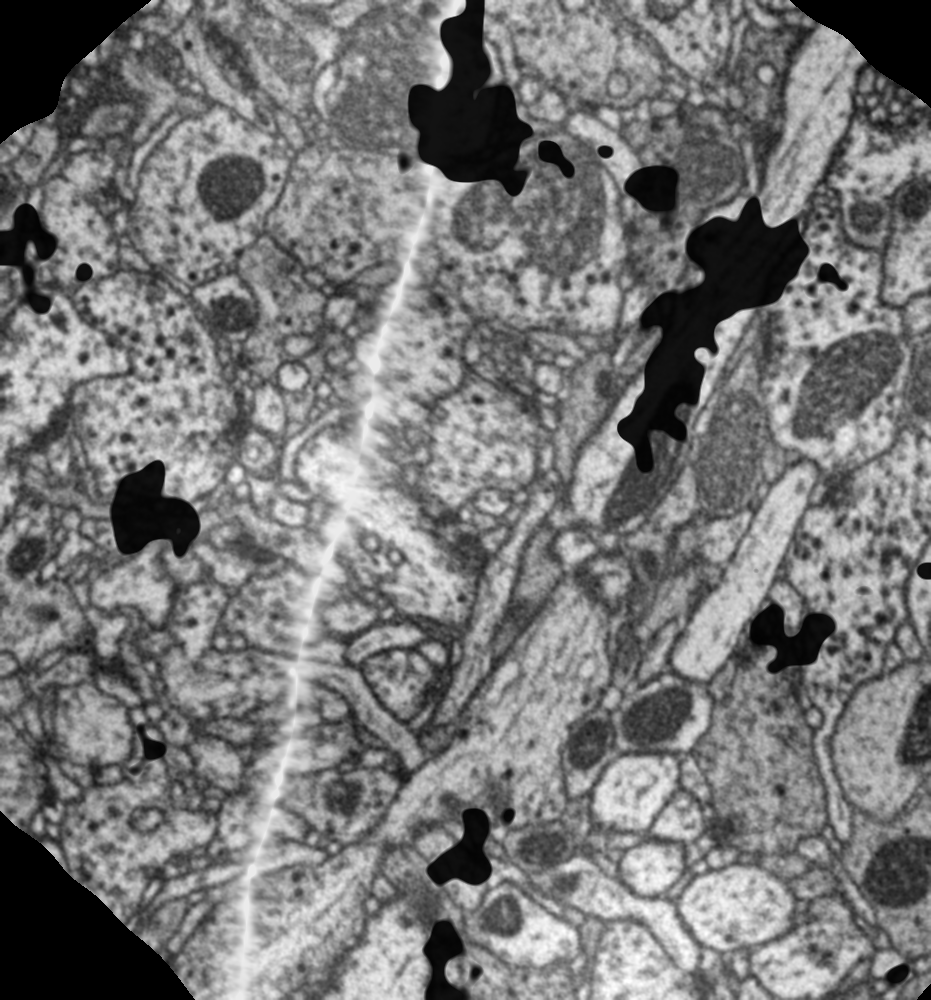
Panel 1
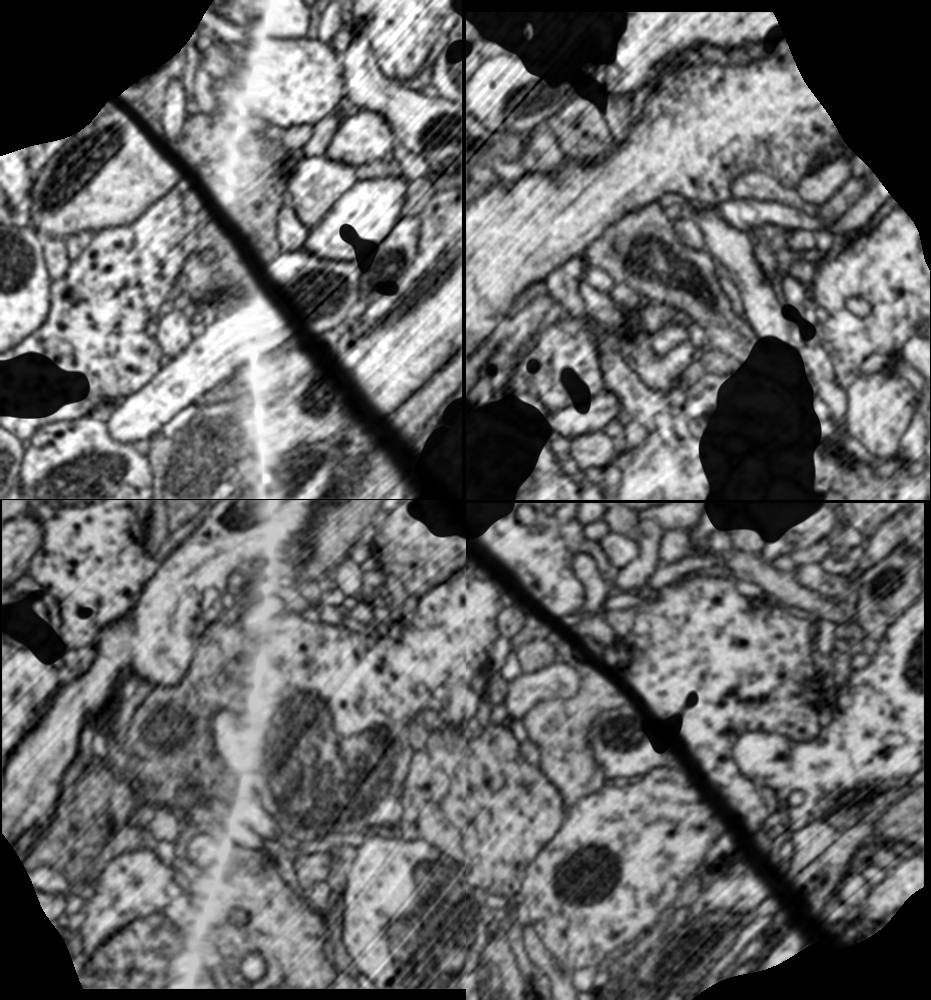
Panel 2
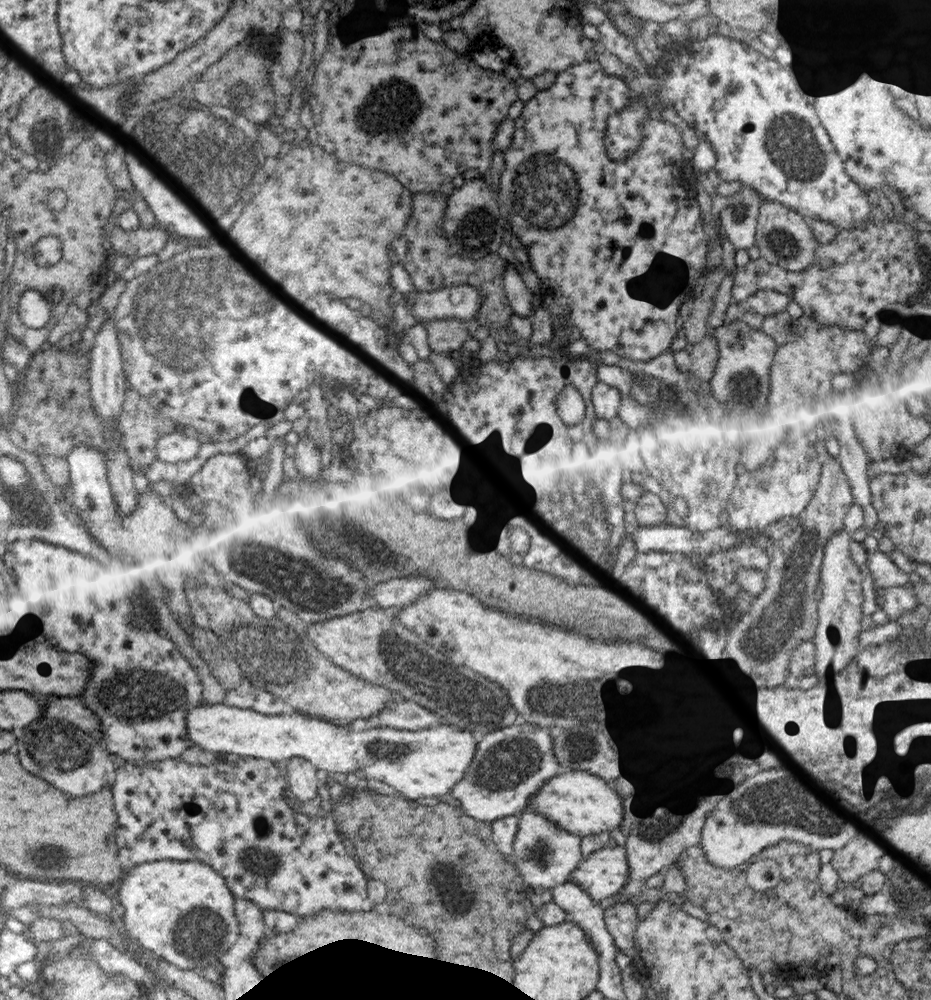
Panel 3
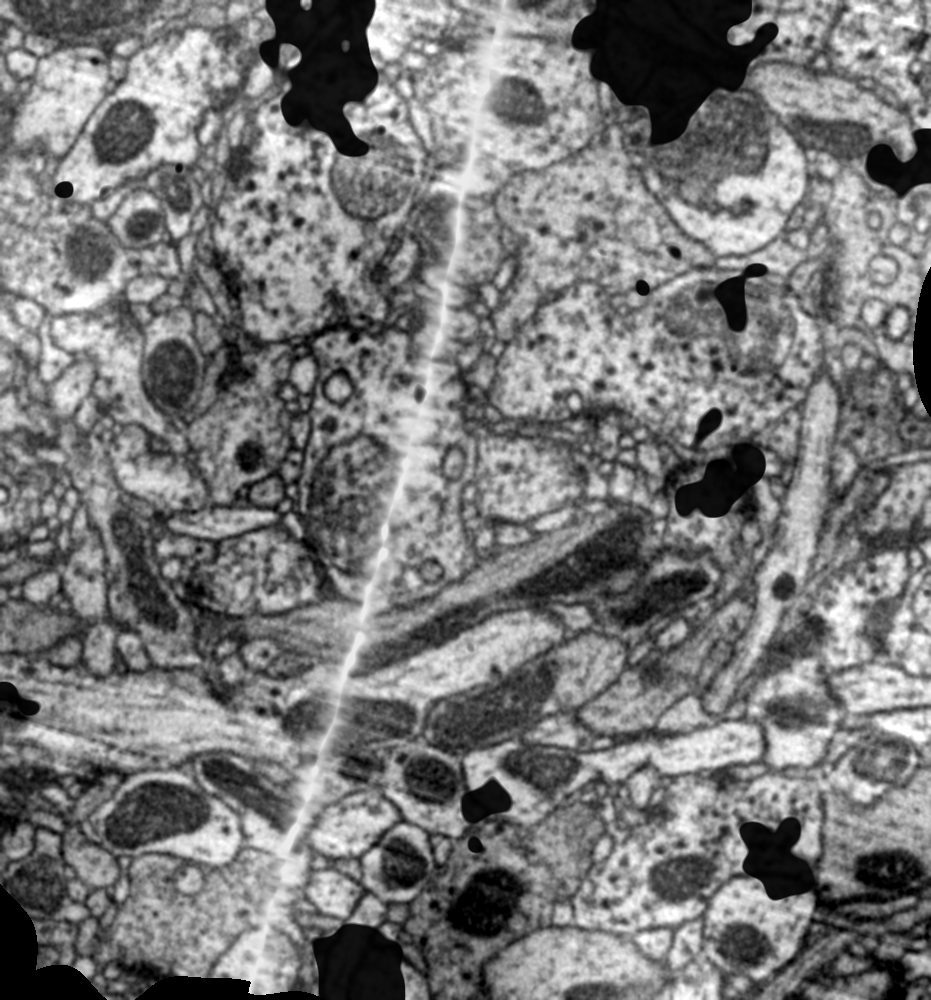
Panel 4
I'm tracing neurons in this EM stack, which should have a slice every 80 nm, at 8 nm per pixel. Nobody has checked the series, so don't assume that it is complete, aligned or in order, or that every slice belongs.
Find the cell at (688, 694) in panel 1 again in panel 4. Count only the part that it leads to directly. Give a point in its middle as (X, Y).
(427, 785)

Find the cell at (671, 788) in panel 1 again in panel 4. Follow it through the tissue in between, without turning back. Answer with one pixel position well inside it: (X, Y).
(358, 821)

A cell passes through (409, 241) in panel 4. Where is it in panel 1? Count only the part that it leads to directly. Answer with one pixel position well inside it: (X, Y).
(269, 414)

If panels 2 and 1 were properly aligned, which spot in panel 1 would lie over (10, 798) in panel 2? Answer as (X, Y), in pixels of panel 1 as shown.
(835, 82)

